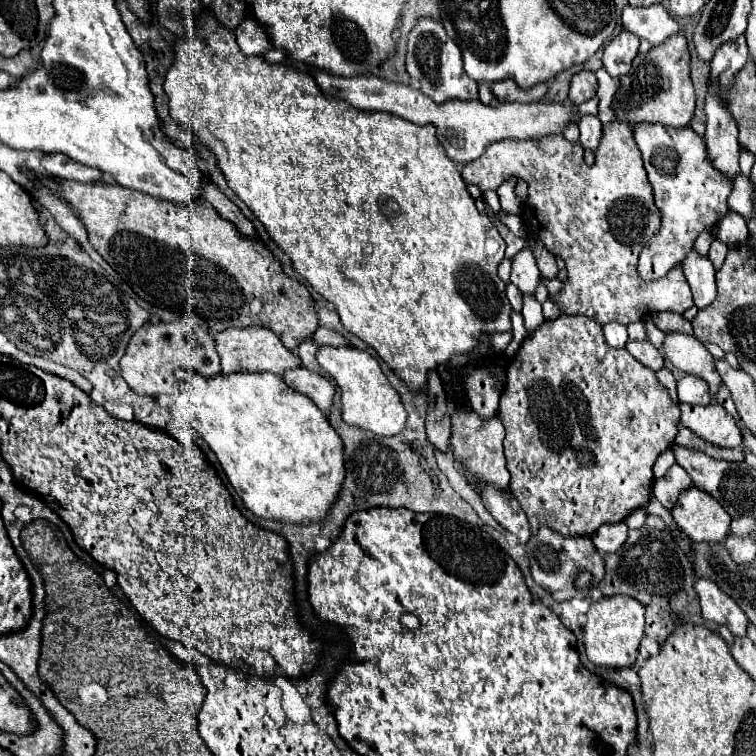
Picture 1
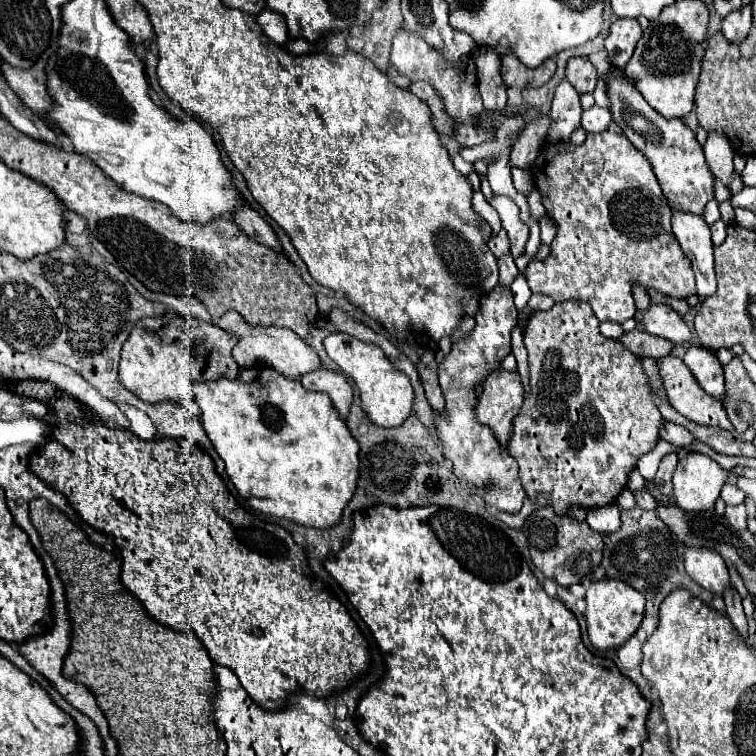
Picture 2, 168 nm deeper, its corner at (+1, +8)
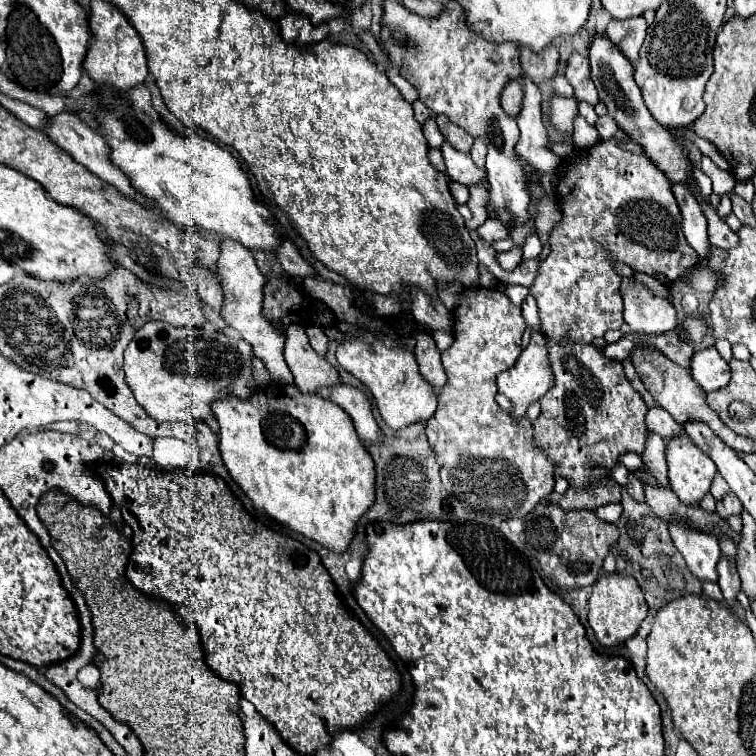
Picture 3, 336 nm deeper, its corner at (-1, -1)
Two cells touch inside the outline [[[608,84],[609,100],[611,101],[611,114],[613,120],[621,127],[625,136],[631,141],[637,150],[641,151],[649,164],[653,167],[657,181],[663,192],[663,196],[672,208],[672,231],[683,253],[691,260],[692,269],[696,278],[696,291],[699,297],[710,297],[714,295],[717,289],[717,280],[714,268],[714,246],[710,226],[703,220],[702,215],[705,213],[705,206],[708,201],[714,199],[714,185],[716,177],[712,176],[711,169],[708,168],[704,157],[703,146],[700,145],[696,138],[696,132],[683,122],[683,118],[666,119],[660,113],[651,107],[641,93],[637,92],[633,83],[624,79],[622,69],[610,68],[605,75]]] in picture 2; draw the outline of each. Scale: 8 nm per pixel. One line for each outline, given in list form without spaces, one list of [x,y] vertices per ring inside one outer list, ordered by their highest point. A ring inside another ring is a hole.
[[[611,67],[605,76],[613,120],[631,144],[649,160],[670,208],[702,216],[707,202],[714,199],[716,177],[712,176],[707,166],[704,149],[697,141],[696,132],[683,122],[683,118],[666,119],[657,113],[637,92],[635,85],[624,79],[622,69]]]
[[[672,210],[672,231],[683,253],[691,260],[699,297],[710,297],[717,289],[714,246],[710,226],[702,216]]]

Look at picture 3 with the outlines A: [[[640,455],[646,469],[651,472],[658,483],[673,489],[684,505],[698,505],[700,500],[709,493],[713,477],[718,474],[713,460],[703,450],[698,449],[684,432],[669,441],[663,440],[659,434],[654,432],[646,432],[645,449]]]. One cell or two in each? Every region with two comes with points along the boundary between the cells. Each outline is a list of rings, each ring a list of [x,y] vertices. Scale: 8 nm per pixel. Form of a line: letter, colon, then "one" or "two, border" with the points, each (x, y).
A: two, border (666, 441), (664, 460), (667, 466), (669, 486)

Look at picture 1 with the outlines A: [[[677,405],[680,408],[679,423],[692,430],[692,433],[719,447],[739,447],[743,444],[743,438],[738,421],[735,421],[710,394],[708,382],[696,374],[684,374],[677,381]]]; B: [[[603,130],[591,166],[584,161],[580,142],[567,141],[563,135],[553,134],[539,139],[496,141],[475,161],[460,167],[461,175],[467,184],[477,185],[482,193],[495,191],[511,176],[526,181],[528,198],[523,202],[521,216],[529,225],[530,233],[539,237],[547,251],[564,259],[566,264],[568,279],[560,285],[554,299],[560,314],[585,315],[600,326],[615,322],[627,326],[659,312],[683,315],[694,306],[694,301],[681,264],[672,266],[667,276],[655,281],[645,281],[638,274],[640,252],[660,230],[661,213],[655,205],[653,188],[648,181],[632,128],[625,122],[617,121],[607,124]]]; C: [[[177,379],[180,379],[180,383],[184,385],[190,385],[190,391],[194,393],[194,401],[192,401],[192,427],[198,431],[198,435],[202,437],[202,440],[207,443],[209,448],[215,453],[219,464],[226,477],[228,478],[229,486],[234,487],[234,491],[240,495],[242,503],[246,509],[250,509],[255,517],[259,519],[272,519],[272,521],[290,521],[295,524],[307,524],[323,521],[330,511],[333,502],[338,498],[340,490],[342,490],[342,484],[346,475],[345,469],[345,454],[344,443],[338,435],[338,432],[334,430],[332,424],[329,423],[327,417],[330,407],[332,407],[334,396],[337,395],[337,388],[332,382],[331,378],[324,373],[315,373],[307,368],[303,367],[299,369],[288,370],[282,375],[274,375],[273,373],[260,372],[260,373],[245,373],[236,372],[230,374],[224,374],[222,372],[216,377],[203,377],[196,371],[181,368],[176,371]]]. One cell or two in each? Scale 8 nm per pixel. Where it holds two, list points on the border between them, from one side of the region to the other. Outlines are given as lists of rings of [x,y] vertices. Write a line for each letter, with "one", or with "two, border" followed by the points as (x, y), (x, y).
A: two, border (714, 399), (705, 405), (678, 402)
B: one
C: two, border (281, 375), (293, 389), (309, 396), (326, 414)

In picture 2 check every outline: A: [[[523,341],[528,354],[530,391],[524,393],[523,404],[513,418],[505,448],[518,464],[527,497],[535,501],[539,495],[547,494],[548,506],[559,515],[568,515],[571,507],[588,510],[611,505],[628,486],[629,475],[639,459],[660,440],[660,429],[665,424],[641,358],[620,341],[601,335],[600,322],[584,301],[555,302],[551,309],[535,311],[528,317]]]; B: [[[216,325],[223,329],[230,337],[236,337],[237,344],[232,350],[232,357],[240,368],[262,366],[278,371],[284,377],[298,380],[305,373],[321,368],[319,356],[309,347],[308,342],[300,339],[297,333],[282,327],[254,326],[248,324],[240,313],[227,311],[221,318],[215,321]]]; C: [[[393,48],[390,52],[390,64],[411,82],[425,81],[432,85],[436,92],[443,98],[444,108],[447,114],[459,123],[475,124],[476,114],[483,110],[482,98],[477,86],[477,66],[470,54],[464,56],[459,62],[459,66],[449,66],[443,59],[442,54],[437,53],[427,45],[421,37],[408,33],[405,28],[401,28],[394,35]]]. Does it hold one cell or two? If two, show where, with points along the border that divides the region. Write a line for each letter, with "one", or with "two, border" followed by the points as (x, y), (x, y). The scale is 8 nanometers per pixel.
A: one
B: one
C: one

